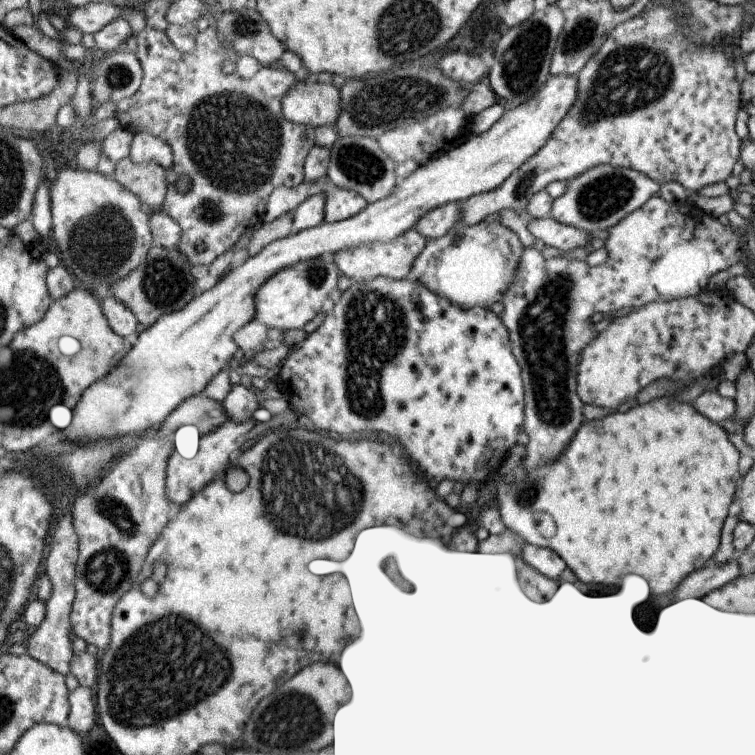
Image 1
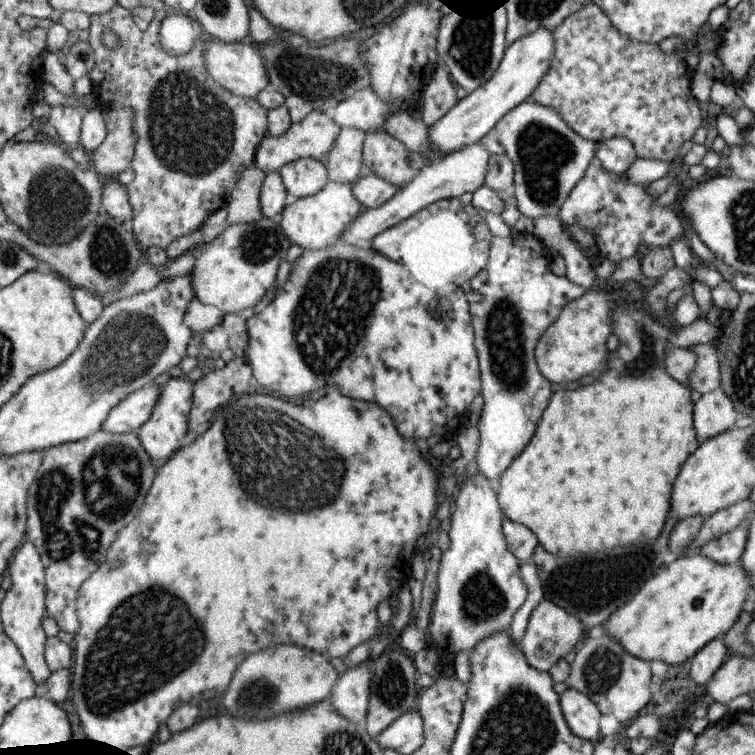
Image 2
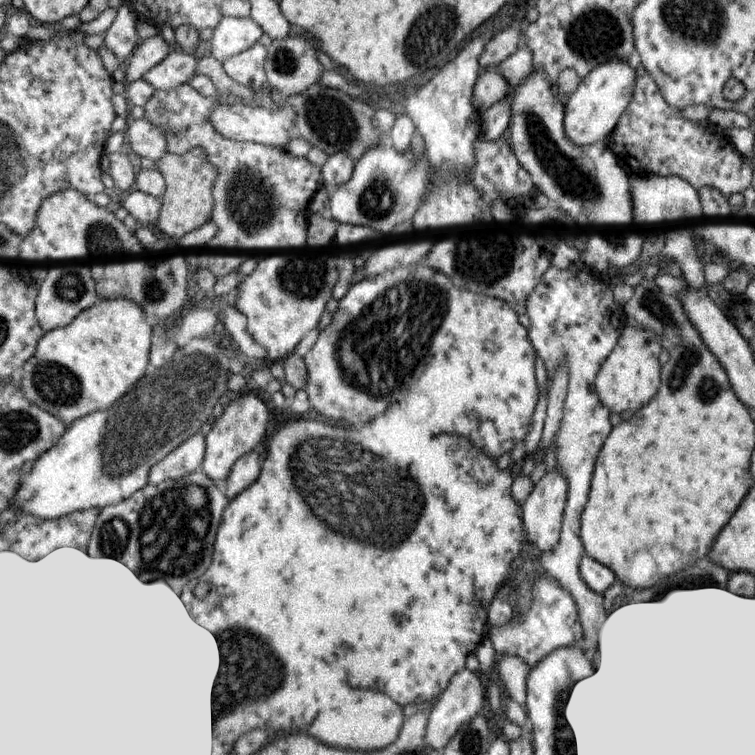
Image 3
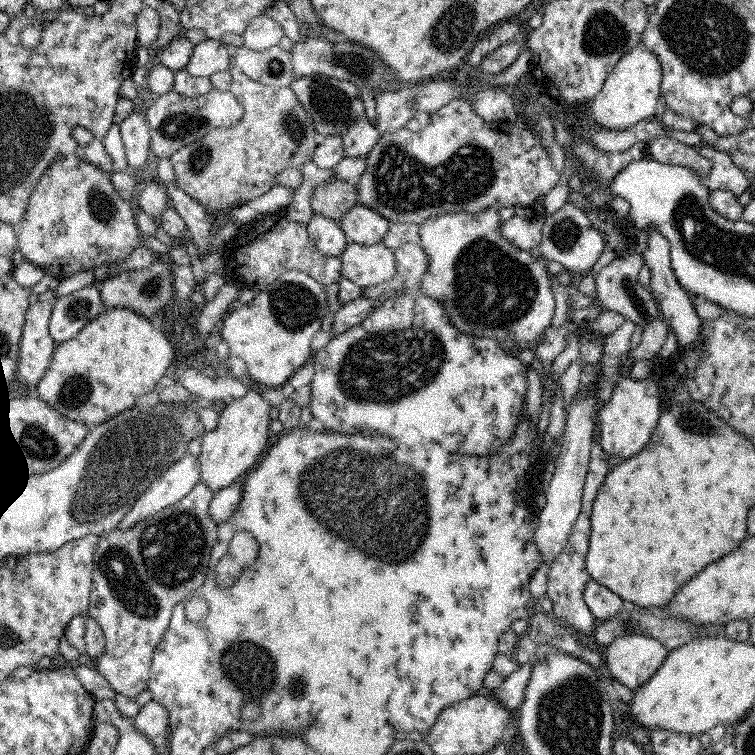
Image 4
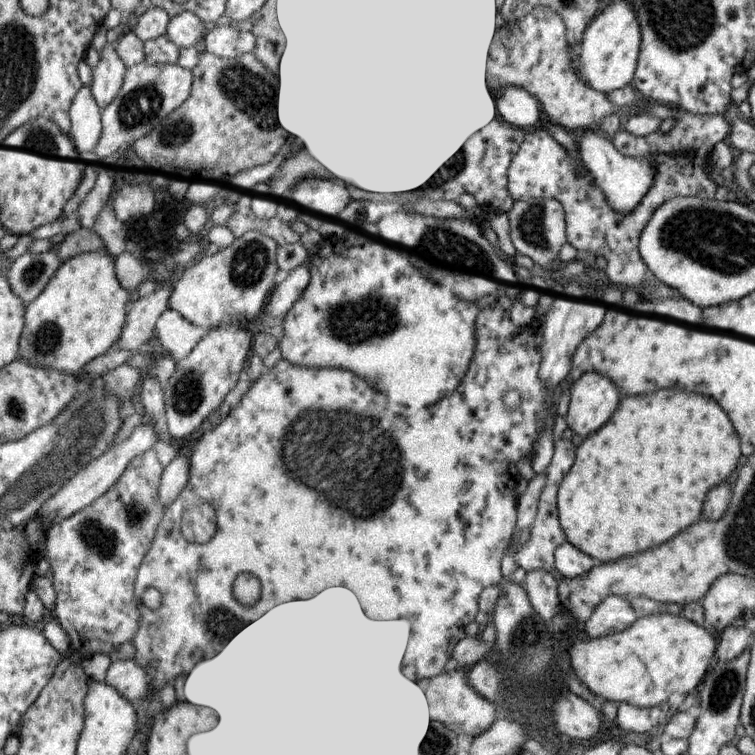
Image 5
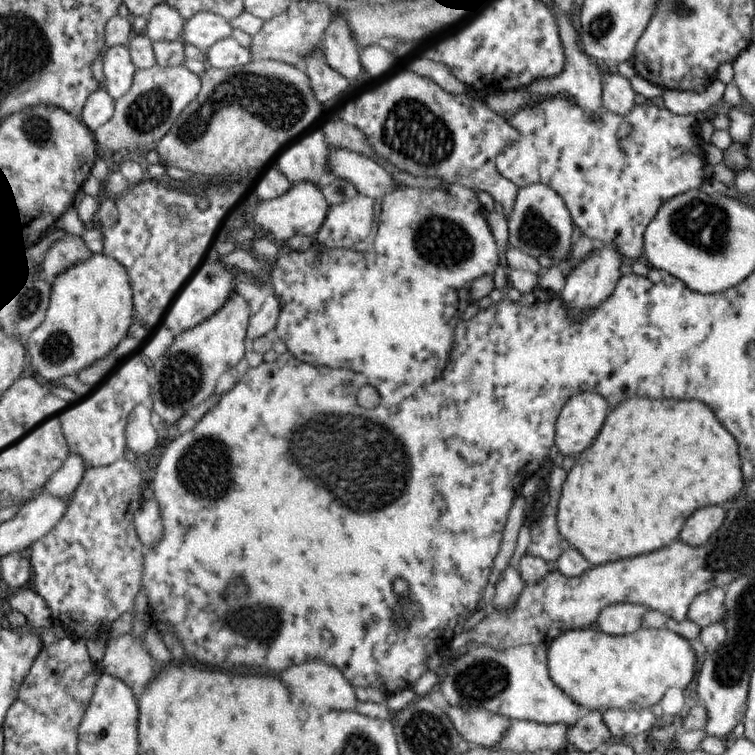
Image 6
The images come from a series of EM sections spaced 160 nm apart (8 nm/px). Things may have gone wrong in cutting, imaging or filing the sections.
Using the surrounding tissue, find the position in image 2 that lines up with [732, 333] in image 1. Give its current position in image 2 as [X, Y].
[693, 303]

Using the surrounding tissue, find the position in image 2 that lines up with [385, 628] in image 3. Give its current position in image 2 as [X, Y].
[314, 589]

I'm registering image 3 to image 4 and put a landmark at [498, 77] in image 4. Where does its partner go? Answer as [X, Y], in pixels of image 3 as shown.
[481, 71]

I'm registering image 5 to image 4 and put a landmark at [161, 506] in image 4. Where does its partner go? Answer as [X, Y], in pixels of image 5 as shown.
[128, 466]

